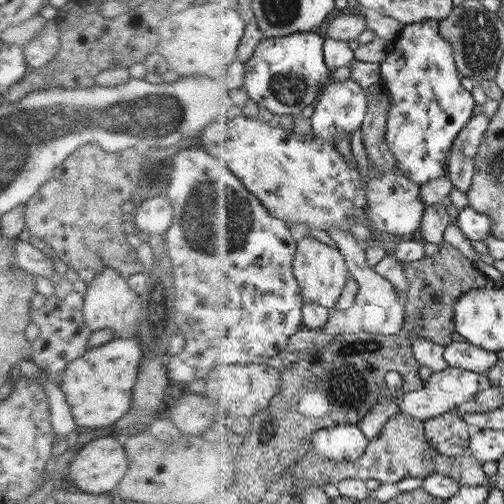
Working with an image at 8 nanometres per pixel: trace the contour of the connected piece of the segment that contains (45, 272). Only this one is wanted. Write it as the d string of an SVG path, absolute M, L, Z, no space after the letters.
M16 239L16 251L14 251L17 267L30 275L51 278L55 271L54 262L46 258L45 254L34 247L30 241Z

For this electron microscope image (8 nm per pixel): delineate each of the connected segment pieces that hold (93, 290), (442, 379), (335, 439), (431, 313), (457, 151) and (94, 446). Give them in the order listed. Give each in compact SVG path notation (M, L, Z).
M104 268L87 284L83 296L84 322L93 332L106 327L115 332L115 338L128 338L138 328L138 318L143 308L140 306L138 293L129 288L128 280L124 279L114 268Z
M451 367L442 372L433 373L423 389L411 393L400 393L398 404L401 407L401 413L426 422L448 412L455 412L460 404L464 404L464 402L472 399L476 393L480 393L490 386L486 374L481 375L471 370Z
M338 425L324 428L314 435L312 452L320 454L324 459L338 462L357 461L366 455L371 440L359 425Z
M444 241L440 252L432 258L405 265L405 272L411 283L408 292L408 310L426 310L425 326L422 336L448 346L454 343L454 333L457 331L457 305L466 291L482 289L490 285L490 281L477 269L477 265L468 260L461 250L450 242Z
M483 112L472 116L472 120L460 133L450 151L450 170L453 184L462 192L468 192L474 176L478 146L484 138L490 118Z
M104 431L102 436L84 444L69 462L70 470L65 479L66 484L73 489L82 490L87 493L108 493L116 484L122 480L124 473L128 470L128 459L124 445L120 438L114 434Z

